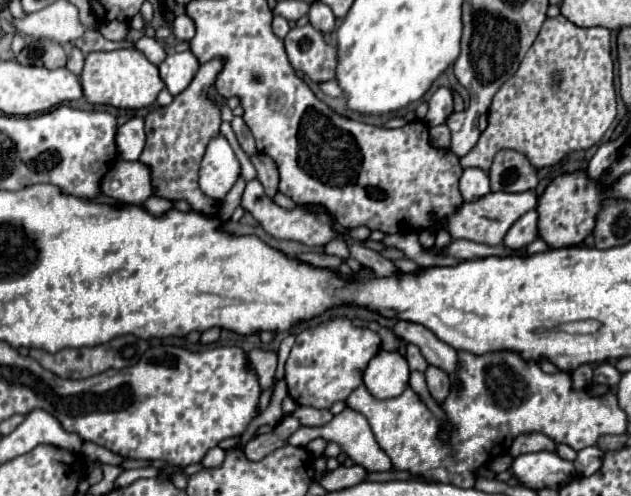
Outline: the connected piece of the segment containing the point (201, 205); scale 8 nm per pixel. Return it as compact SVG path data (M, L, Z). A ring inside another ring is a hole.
M219 57L203 63L195 79L191 81L191 85L183 93L179 93L171 105L159 107L157 111L151 111L145 117L147 143L139 157L139 163L149 167L151 171L153 195L169 199L169 201L183 199L193 207L193 211L209 215L209 217L215 217L219 213L221 203L207 197L199 189L197 185L199 165L197 163L201 163L203 159L207 139L211 139L211 135L215 135L215 131L219 131L219 125L221 125L219 107L207 99L207 91L215 83L221 69L223 69L223 59Z

